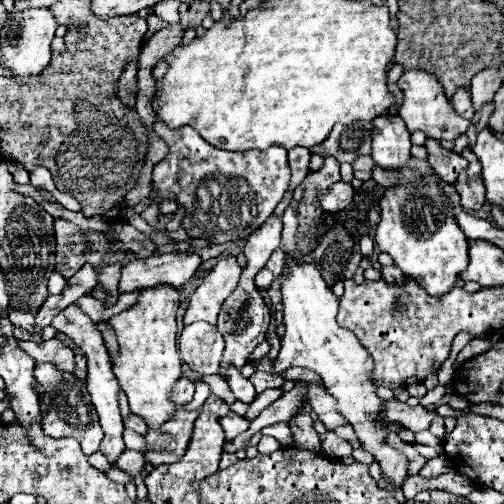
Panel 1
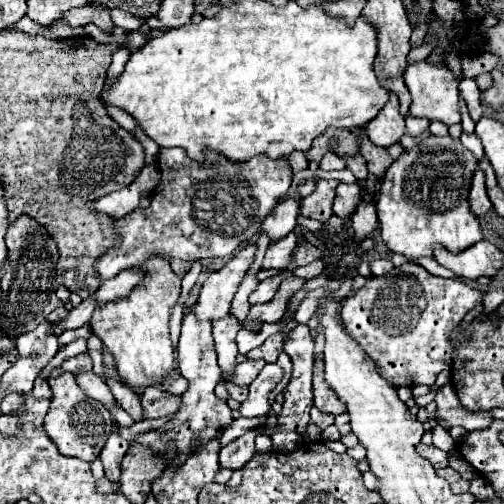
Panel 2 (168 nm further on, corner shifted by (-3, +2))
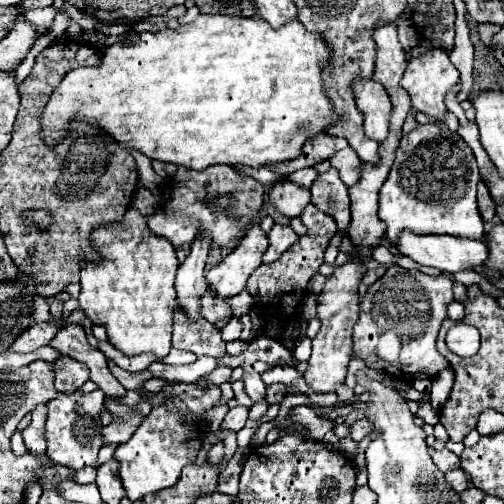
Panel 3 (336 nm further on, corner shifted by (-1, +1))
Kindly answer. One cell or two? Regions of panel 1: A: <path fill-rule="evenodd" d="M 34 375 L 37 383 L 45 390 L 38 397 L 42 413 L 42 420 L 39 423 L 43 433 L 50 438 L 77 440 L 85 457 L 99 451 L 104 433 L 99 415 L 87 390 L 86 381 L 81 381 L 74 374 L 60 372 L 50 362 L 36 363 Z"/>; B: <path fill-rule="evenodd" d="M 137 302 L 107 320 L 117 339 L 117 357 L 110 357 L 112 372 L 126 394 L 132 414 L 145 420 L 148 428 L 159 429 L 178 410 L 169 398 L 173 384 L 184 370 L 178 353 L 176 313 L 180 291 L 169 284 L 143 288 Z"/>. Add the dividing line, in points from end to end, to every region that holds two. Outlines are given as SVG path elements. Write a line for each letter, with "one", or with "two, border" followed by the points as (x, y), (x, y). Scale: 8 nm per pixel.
A: one
B: one

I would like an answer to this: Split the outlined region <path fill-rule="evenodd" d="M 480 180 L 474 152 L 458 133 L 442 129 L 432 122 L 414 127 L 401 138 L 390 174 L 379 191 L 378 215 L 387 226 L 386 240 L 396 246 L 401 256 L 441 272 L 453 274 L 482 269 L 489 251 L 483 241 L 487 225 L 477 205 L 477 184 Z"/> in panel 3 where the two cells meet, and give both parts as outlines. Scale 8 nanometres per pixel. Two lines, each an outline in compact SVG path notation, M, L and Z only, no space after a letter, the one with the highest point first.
M432 122L414 127L401 138L390 174L379 191L378 215L387 226L386 240L395 245L398 235L405 230L483 240L487 225L480 216L477 205L477 184L480 180L474 152L458 133L448 128L442 129Z
M410 230L402 231L395 243L398 253L402 256L410 257L412 261L426 267L435 267L441 272L449 274L464 270L482 269L483 263L488 258L488 246L483 240L473 240L468 238L449 236L446 234L419 234Z

